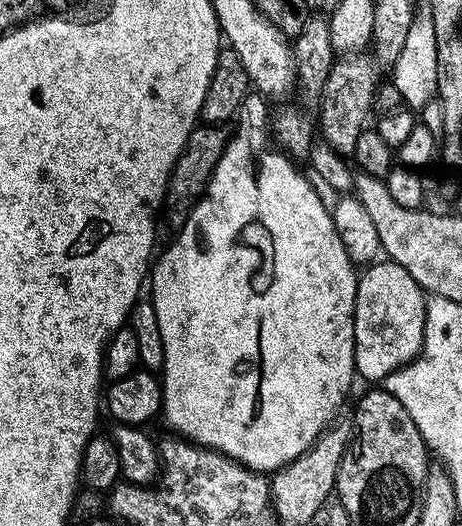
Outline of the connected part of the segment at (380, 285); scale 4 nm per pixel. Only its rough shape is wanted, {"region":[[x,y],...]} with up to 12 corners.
{"region":[[395,261],[359,276],[354,367],[366,383],[420,356],[427,300]]}

